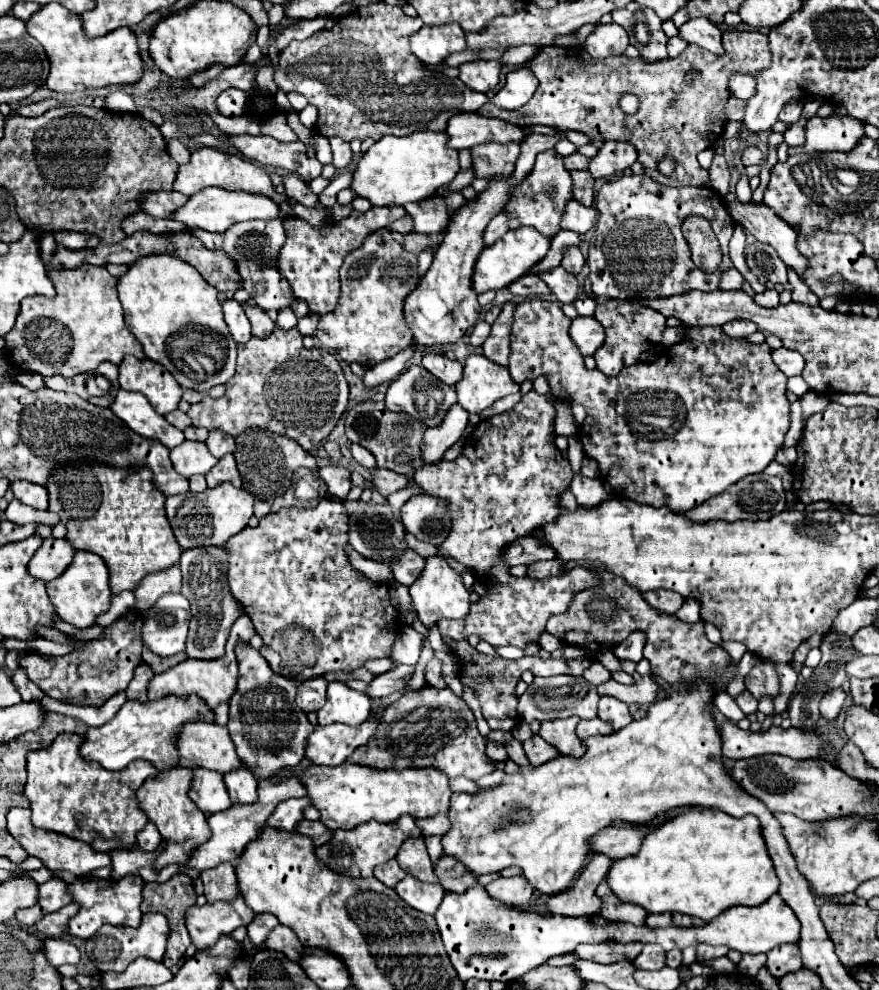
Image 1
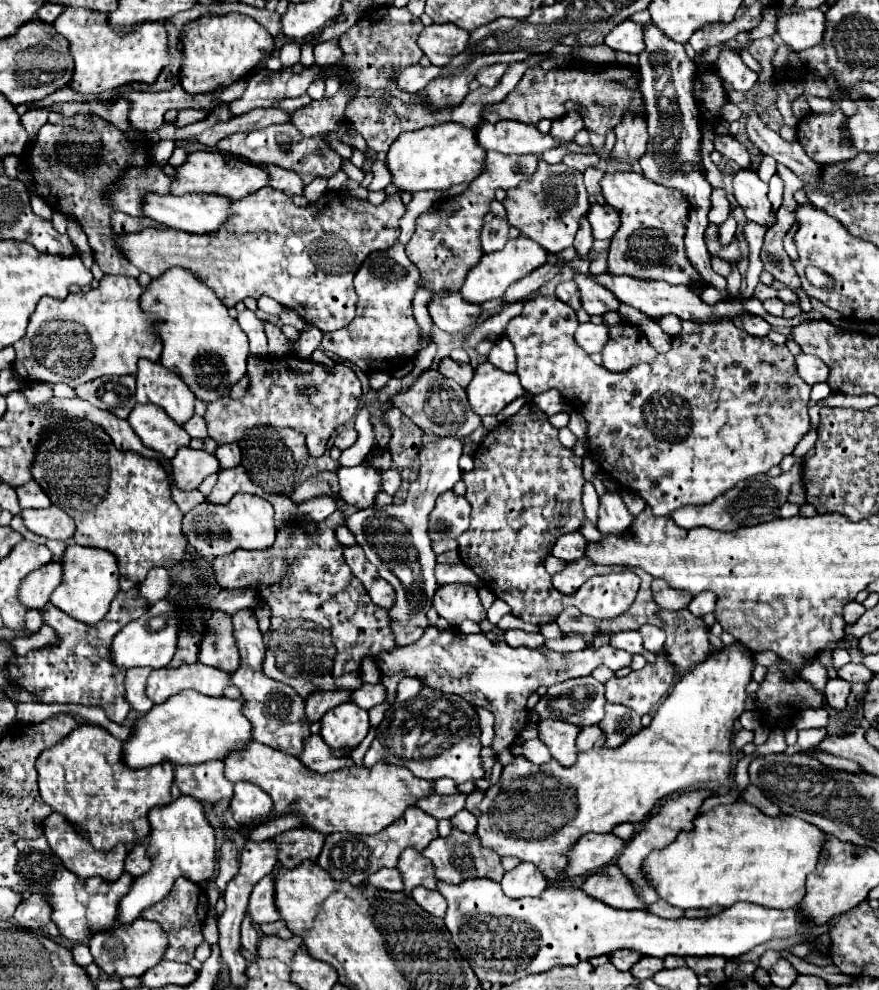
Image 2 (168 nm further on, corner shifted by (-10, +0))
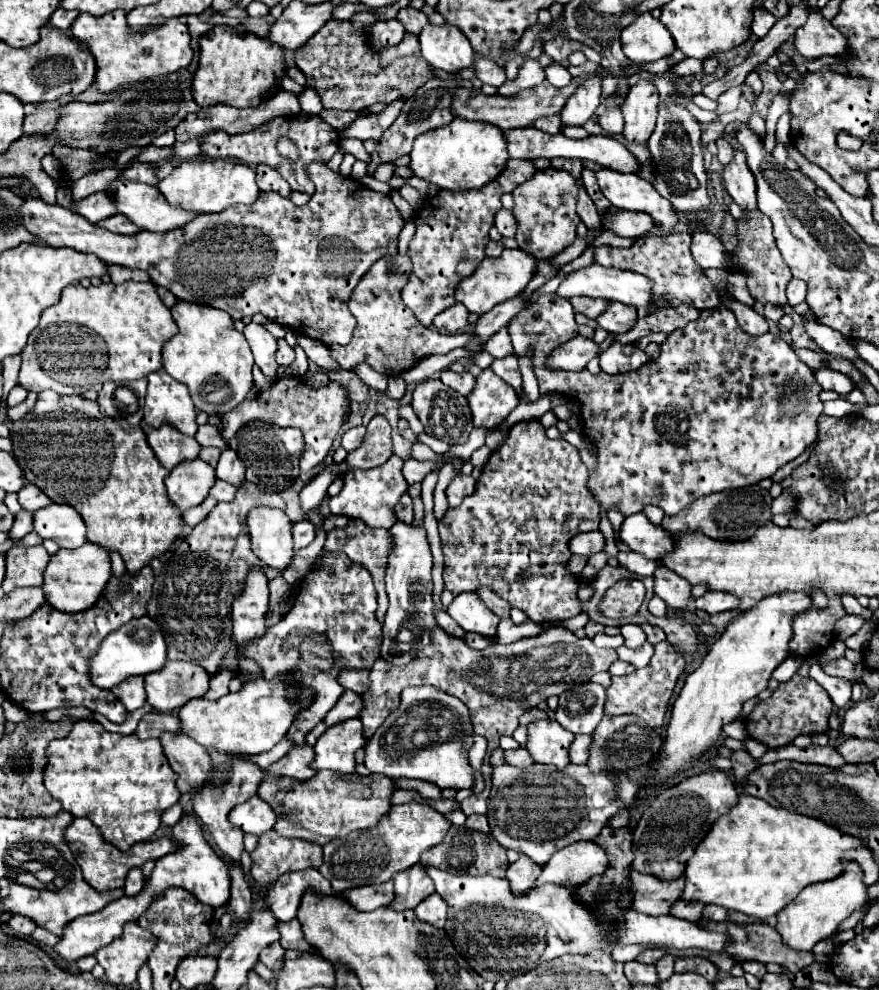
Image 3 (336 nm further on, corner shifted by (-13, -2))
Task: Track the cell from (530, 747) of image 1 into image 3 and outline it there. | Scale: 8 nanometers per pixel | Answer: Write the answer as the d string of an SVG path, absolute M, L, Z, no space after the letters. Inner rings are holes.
M519 747L519 749L513 749L513 751L505 751L505 761L507 761L509 765L521 767L521 769L535 763L535 761L531 759L531 753L529 753L525 747Z

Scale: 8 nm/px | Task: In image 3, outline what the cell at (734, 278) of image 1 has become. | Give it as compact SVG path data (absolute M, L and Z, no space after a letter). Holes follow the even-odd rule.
M697 231L693 235L691 253L701 269L727 269L731 261L721 239L707 231Z

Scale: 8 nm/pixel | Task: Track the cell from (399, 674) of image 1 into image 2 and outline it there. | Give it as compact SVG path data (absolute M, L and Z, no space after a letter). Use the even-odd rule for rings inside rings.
M380 683L376 685L362 685L358 691L352 691L350 701L356 703L362 709L370 709L374 705L378 705L384 699L384 689L380 689Z

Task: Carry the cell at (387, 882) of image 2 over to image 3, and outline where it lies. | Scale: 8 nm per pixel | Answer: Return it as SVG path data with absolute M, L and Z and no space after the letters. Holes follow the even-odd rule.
M391 879L387 883L379 885L367 885L367 887L355 887L351 891L341 893L355 909L359 911L373 911L375 907L383 907L395 899L395 891L391 887Z

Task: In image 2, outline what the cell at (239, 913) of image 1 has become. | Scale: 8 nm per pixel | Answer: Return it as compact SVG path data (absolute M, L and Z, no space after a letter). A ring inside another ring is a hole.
M274 873L266 875L262 881L258 881L252 889L250 903L248 903L248 915L256 925L260 923L272 923L280 919L280 913L274 905Z

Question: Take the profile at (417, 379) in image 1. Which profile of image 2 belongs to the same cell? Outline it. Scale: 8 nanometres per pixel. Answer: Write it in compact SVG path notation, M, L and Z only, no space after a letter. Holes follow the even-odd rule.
M424 371L408 391L392 395L392 405L398 407L406 417L410 417L420 429L432 431L438 437L468 437L474 429L482 425L482 419L472 413L472 407L468 405L466 391L452 379L446 379L438 371Z

